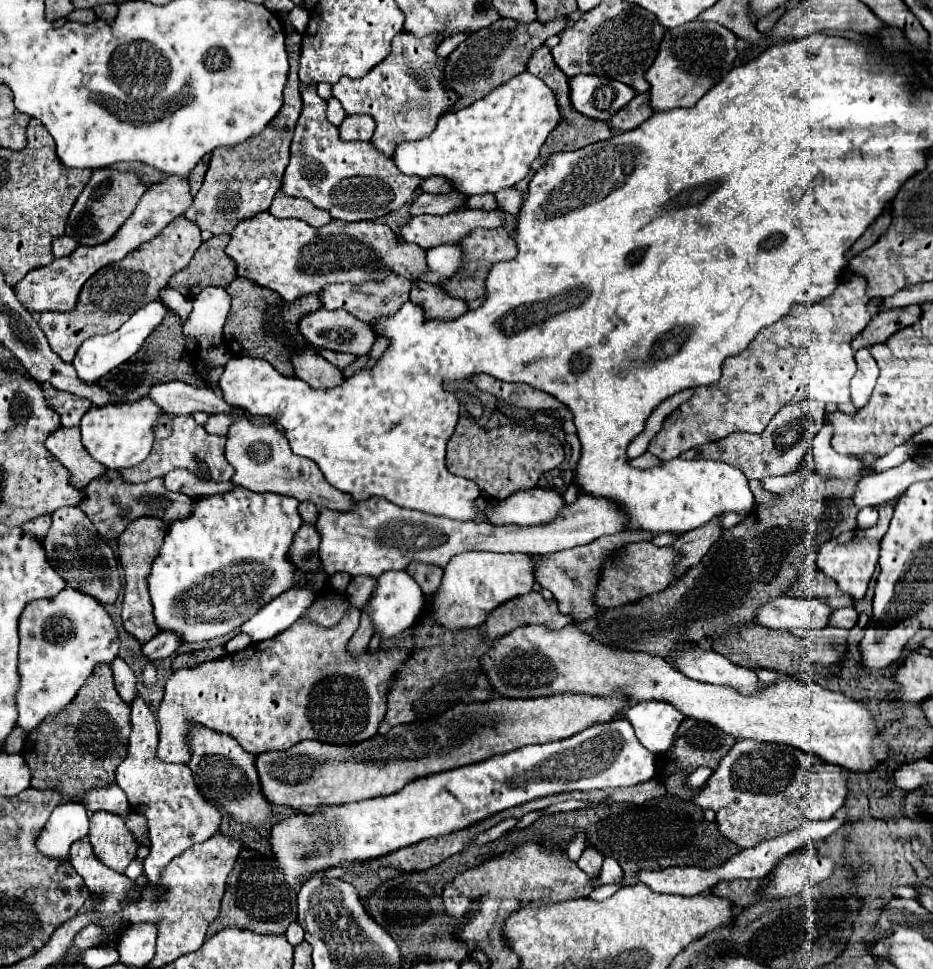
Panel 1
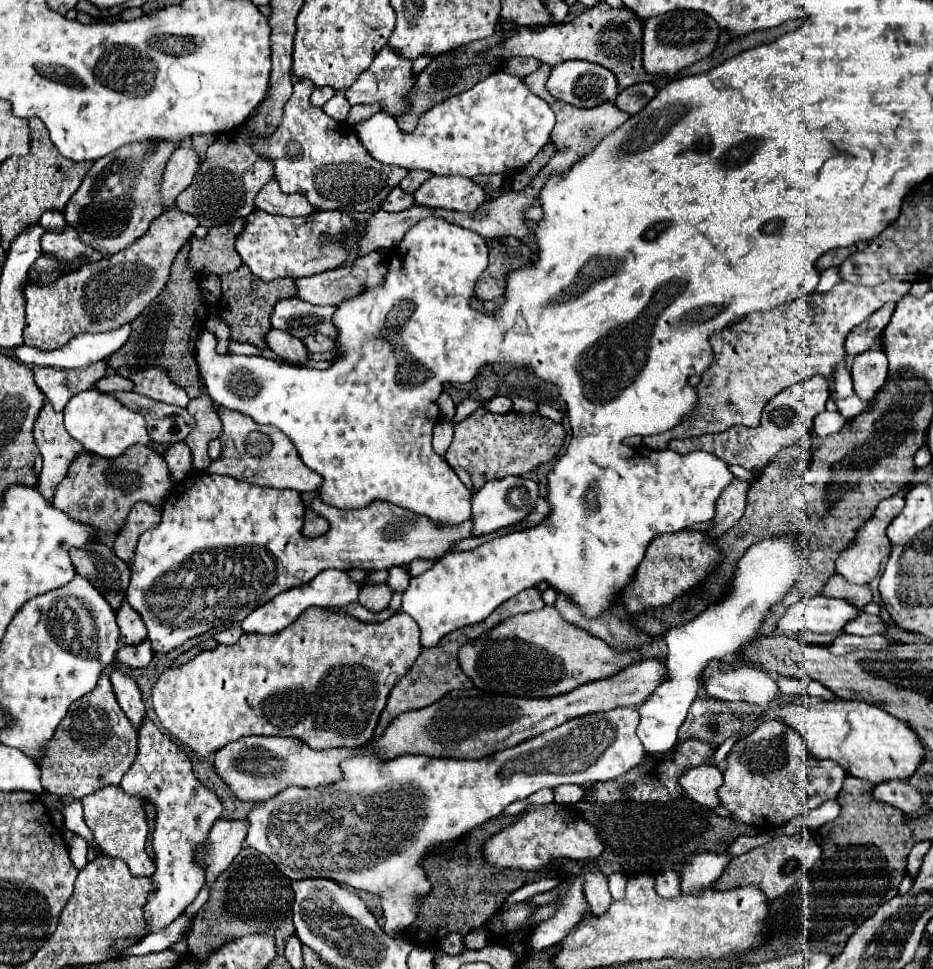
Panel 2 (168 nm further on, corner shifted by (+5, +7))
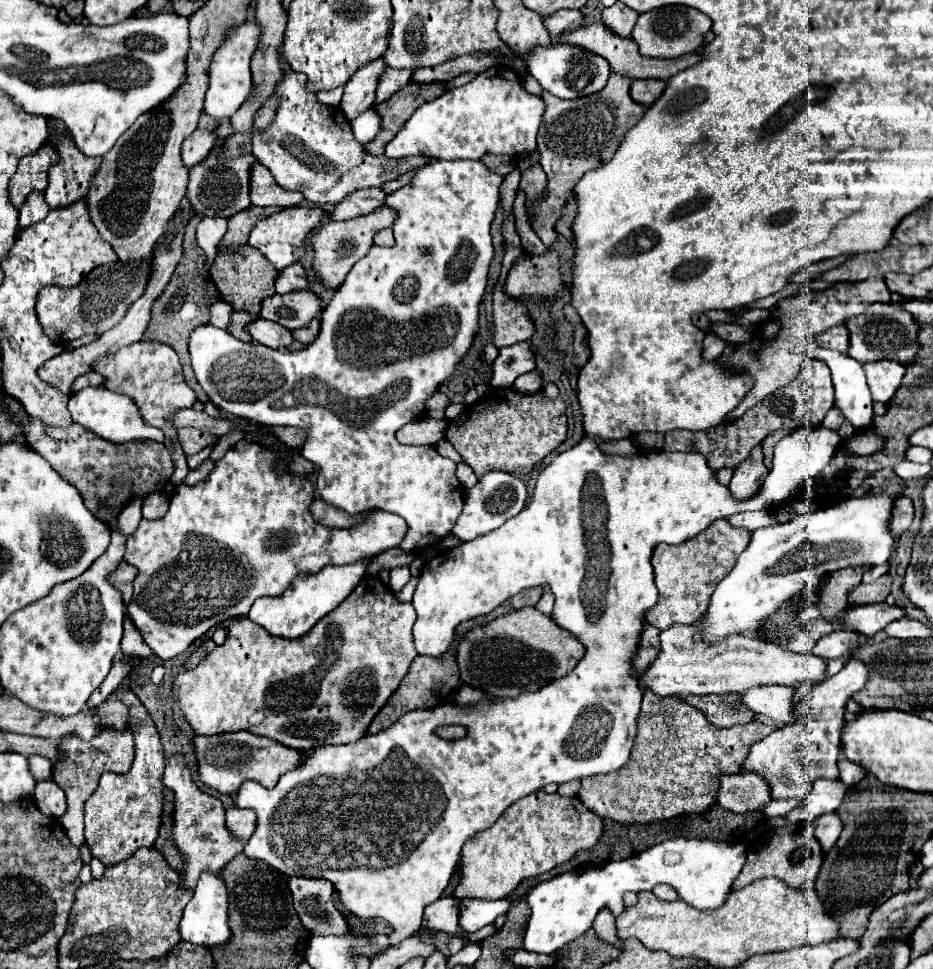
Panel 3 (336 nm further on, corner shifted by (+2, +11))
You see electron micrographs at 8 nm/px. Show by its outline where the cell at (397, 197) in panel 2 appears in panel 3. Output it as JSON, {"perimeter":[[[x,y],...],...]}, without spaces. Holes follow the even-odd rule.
{"perimeter":[[[364,188],[360,192],[352,192],[352,196],[346,196],[340,204],[336,204],[330,212],[330,220],[350,220],[356,216],[364,216],[378,206],[384,206],[386,194],[380,188]]]}

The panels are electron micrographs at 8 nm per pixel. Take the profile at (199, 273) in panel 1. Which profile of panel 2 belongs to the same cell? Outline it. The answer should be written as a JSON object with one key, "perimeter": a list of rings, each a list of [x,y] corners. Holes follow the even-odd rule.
{"perimeter":[[[235,220],[223,226],[209,228],[205,238],[193,236],[189,240],[191,252],[187,264],[203,276],[209,274],[221,276],[221,274],[235,272],[243,262],[233,244],[237,234],[243,230],[243,226],[245,226],[243,220]]]}

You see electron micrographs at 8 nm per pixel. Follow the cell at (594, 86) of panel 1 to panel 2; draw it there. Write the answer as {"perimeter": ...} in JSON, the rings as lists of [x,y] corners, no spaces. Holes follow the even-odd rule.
{"perimeter":[[[567,60],[557,64],[555,68],[551,68],[551,76],[547,80],[547,90],[577,108],[593,108],[597,104],[605,104],[605,102],[615,102],[617,94],[619,94],[619,84],[613,76],[613,72],[609,72],[607,68],[599,68],[599,64],[593,62],[579,62],[579,60]]]}

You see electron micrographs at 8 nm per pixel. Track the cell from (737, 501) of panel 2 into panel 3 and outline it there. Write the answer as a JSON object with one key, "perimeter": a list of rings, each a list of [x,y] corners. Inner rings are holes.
{"perimeter":[[[758,444],[756,448],[752,448],[748,460],[744,460],[736,470],[734,476],[730,480],[730,492],[732,496],[736,496],[738,500],[746,500],[752,494],[758,492],[760,484],[764,482],[768,468],[764,466],[764,454],[762,454],[762,446]]]}

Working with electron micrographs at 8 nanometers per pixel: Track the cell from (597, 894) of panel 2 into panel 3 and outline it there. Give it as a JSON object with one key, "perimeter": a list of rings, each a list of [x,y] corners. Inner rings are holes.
{"perimeter":[[[602,910],[596,920],[594,920],[594,932],[598,940],[604,940],[606,944],[616,944],[618,936],[616,936],[616,926],[614,926],[614,916],[608,910]]]}

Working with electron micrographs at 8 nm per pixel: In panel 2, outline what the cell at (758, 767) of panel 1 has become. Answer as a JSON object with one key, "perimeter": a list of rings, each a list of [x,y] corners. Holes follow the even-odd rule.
{"perimeter":[[[781,722],[759,724],[753,732],[737,740],[727,754],[723,786],[717,790],[721,806],[731,812],[731,820],[761,830],[761,820],[779,828],[793,818],[819,808],[823,802],[835,800],[847,778],[845,770],[837,764],[831,768],[813,766],[809,760],[813,760],[813,756],[805,752],[805,740],[801,740],[799,732]]]}

